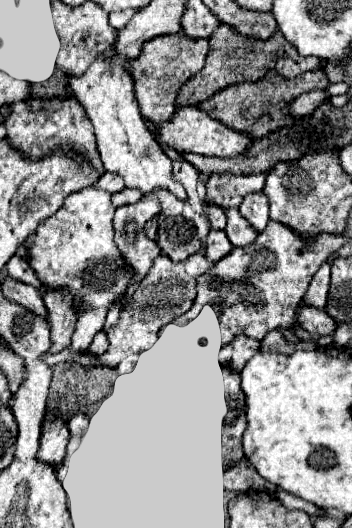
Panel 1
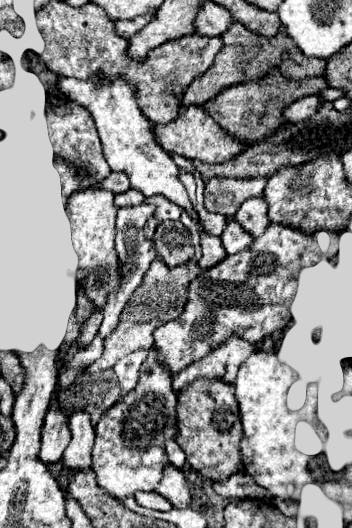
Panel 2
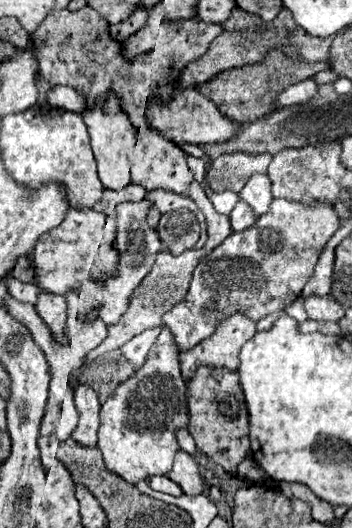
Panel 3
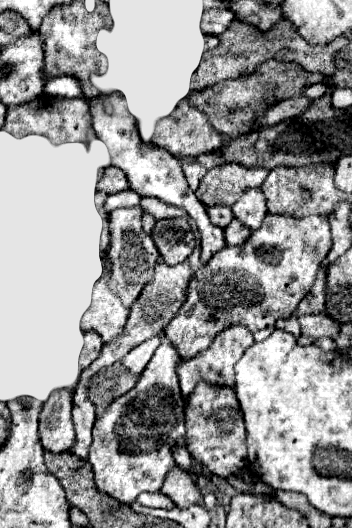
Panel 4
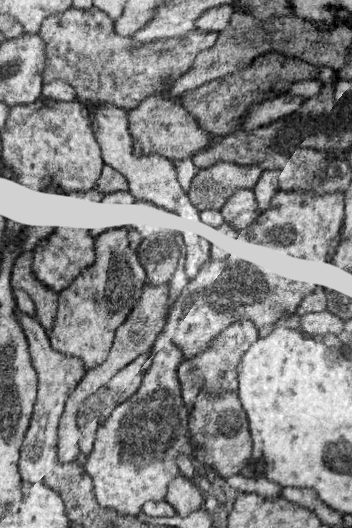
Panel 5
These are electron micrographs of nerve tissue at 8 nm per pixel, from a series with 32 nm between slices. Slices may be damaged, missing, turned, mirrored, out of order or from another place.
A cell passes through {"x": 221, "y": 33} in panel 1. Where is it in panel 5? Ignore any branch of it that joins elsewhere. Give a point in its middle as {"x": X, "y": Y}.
{"x": 242, "y": 41}

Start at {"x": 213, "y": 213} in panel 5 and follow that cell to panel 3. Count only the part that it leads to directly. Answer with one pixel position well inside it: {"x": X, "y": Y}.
{"x": 224, "y": 203}

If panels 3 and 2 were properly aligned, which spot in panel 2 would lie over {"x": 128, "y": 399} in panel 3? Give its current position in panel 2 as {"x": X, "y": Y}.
{"x": 120, "y": 417}

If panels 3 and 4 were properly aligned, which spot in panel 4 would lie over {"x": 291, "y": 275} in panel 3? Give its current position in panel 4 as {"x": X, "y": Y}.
{"x": 287, "y": 292}

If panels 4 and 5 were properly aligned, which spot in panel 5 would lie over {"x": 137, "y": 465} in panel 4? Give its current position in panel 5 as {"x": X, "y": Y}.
{"x": 140, "y": 474}

